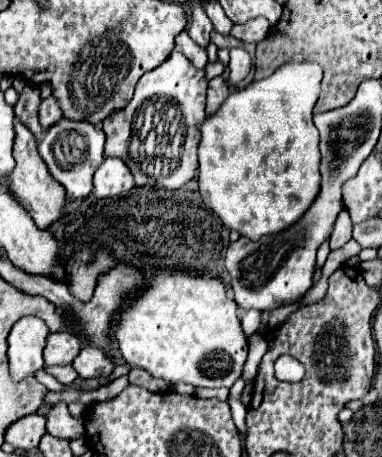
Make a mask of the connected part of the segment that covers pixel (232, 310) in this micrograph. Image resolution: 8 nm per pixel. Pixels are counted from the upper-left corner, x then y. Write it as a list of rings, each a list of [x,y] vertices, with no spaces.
[[[158,271],[158,273],[154,273],[152,279],[148,279],[148,289],[142,291],[138,295],[138,299],[134,299],[128,307],[122,307],[118,317],[120,319],[118,319],[116,339],[118,339],[118,345],[120,345],[122,357],[130,365],[140,367],[140,369],[146,369],[152,377],[160,377],[166,383],[190,383],[190,385],[196,385],[196,387],[228,387],[230,389],[232,383],[242,375],[242,365],[246,363],[246,357],[248,357],[248,341],[246,341],[244,329],[242,329],[240,317],[238,317],[238,305],[236,305],[234,299],[228,297],[226,287],[224,287],[224,283],[220,279],[206,279],[206,277],[192,277],[192,275],[186,275],[186,273]]]

